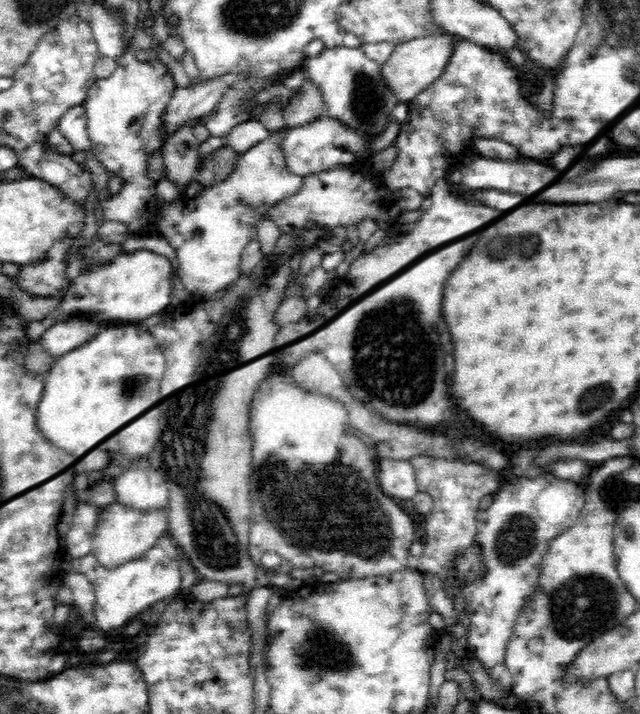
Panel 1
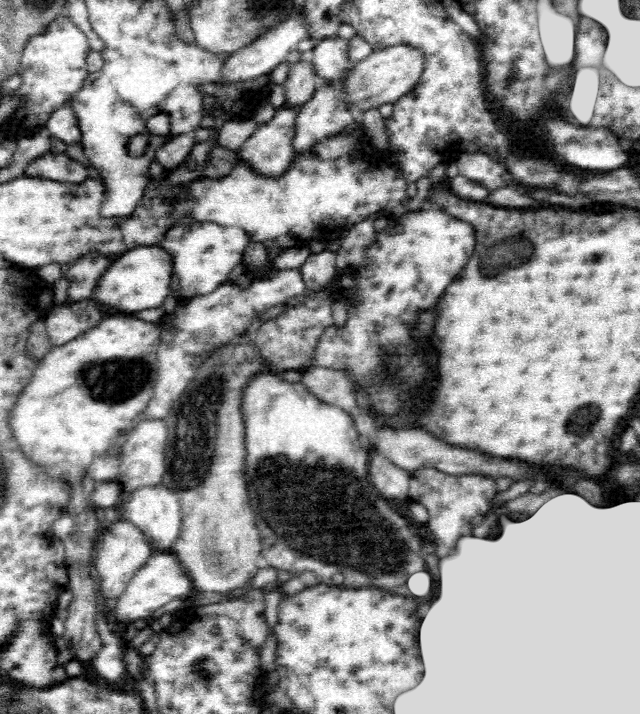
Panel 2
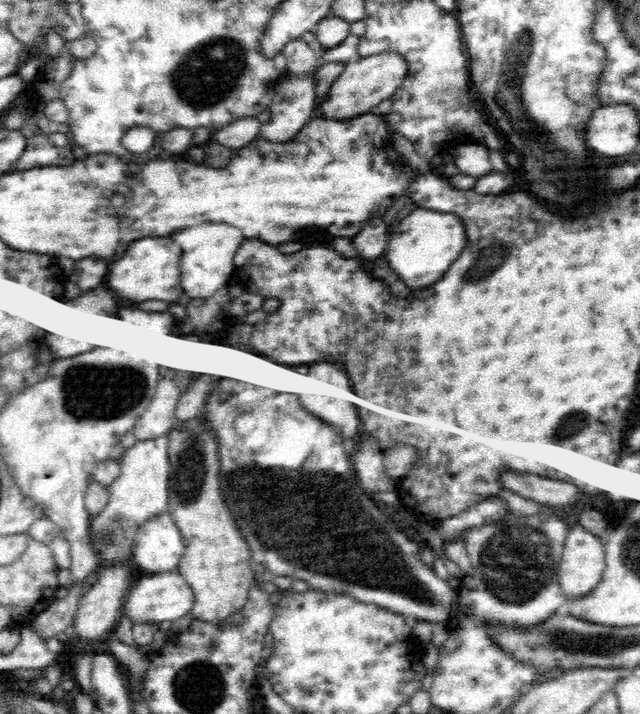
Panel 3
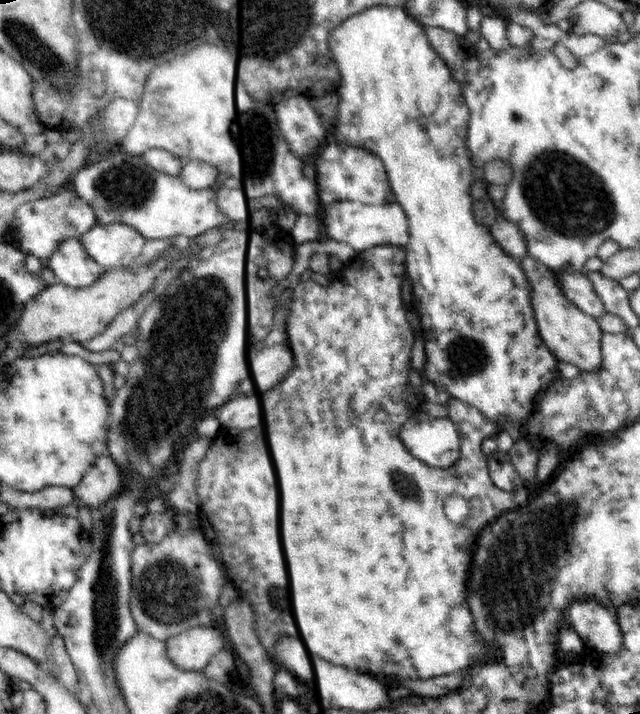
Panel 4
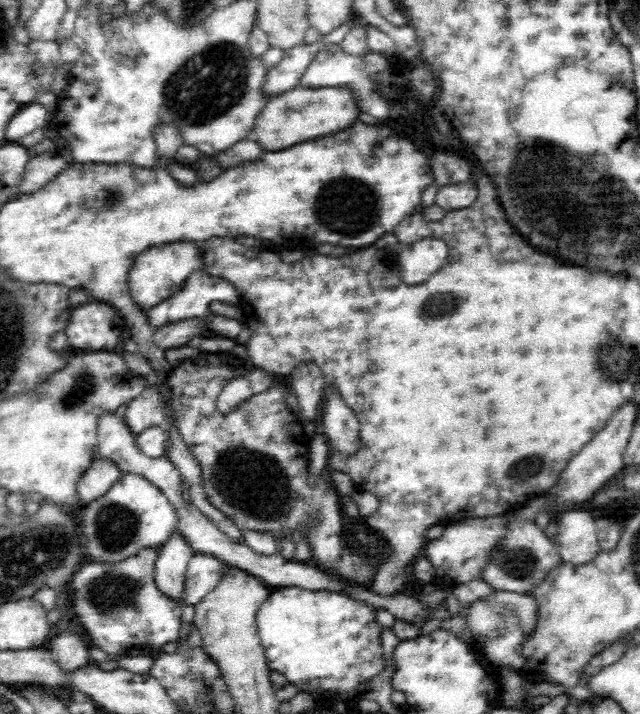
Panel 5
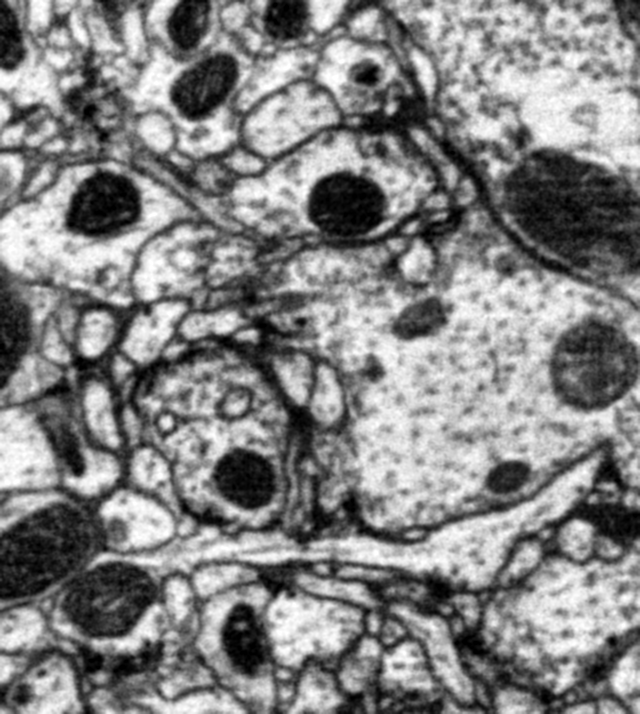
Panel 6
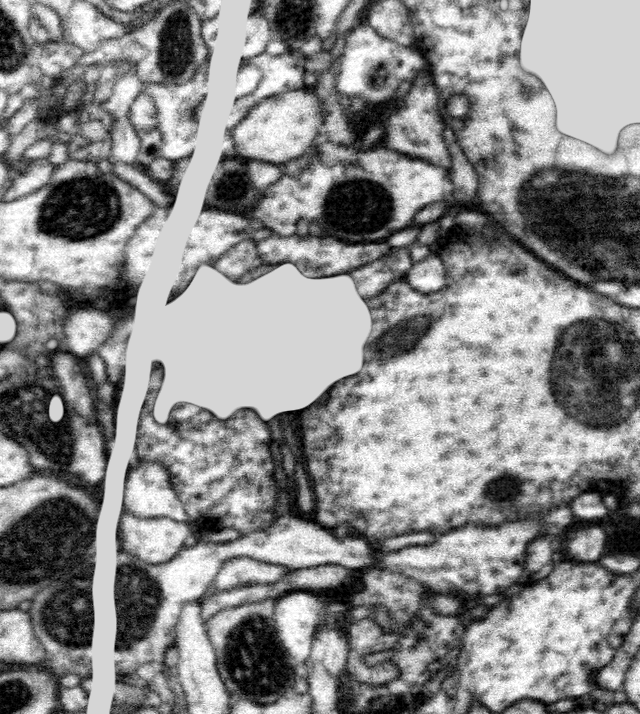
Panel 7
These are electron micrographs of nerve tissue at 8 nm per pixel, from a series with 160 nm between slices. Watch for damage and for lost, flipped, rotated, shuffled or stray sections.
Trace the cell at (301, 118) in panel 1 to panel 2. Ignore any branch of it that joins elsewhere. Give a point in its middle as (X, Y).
(301, 81)

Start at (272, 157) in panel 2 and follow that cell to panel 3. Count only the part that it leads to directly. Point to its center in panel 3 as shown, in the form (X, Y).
(294, 102)

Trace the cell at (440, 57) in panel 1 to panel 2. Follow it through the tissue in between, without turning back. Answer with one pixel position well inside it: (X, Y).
(379, 81)

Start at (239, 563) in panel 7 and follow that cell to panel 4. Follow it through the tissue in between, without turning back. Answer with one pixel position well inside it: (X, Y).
(70, 265)

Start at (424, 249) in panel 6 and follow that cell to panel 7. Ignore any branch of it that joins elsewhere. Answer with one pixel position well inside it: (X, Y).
(428, 276)

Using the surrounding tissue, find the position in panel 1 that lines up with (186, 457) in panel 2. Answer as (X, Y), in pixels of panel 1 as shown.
(181, 450)

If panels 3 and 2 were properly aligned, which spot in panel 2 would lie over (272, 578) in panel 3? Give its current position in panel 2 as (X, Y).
(276, 566)

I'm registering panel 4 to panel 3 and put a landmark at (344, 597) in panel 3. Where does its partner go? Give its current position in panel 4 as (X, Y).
(104, 427)

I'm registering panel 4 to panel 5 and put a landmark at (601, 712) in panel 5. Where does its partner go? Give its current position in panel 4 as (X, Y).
(27, 700)

